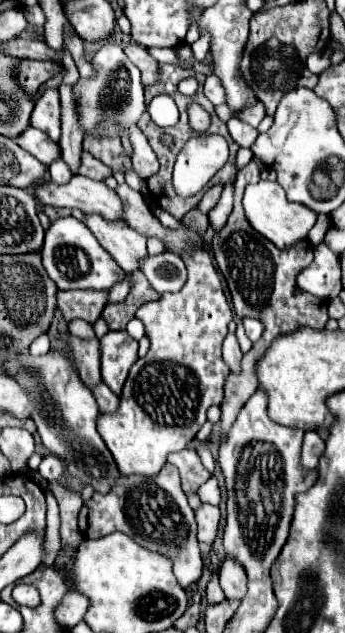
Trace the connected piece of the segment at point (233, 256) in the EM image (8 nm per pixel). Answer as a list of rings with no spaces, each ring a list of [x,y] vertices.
[[[251,159],[237,173],[233,211],[231,211],[229,221],[223,227],[223,231],[213,237],[215,261],[219,265],[219,271],[227,279],[229,289],[231,289],[235,313],[239,317],[259,319],[265,327],[263,337],[257,343],[253,343],[253,349],[249,353],[243,355],[241,371],[229,373],[225,379],[225,399],[221,403],[221,421],[219,421],[219,425],[221,425],[219,439],[221,441],[225,441],[227,429],[231,429],[231,425],[235,423],[235,417],[243,409],[245,401],[257,391],[257,379],[255,379],[253,367],[259,361],[259,357],[265,353],[265,349],[271,345],[271,341],[281,333],[291,333],[291,331],[299,329],[301,325],[309,325],[313,329],[323,329],[327,319],[329,319],[329,315],[327,315],[329,301],[301,291],[295,283],[297,273],[303,271],[303,267],[307,267],[313,261],[313,245],[307,245],[307,241],[301,241],[299,245],[293,245],[291,249],[277,249],[273,243],[269,243],[257,231],[253,231],[243,215],[241,197],[243,197],[245,185],[258,183],[261,179],[260,174],[255,159]]]

